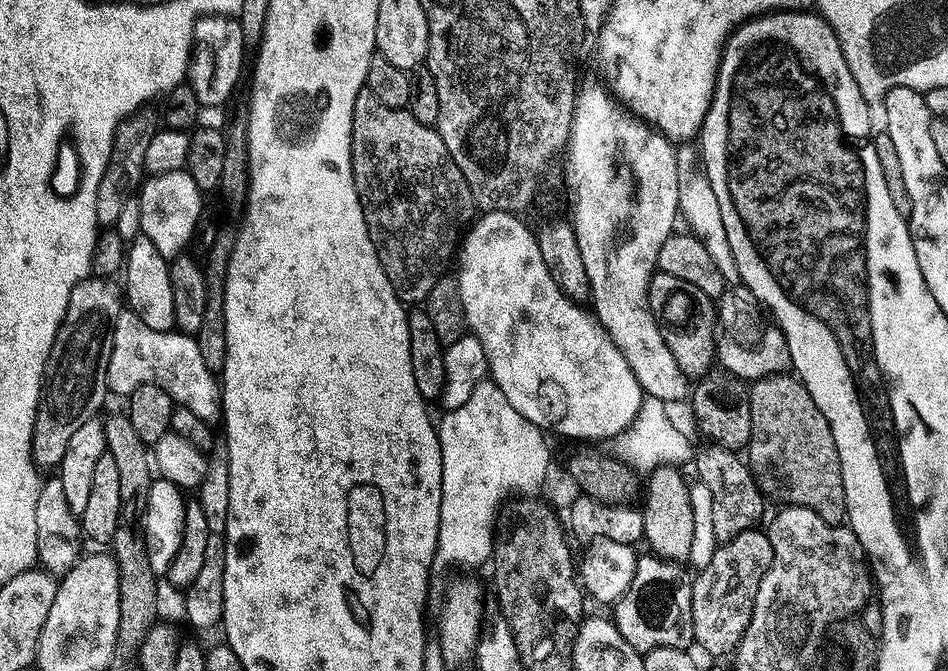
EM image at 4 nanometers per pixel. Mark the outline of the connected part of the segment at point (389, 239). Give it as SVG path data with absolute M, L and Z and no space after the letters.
M362 90L354 102L354 114L352 115L352 173L356 183L356 193L366 218L368 233L374 242L374 250L378 254L378 262L382 266L390 286L396 292L396 297L402 302L409 302L408 300L414 300L410 302L423 302L430 294L430 290L434 290L436 283L449 271L448 263L451 260L453 263L458 252L458 245L462 240L462 233L473 223L472 211L476 208L475 202L472 201L473 193L464 183L462 173L456 169L456 163L450 158L450 154L446 150L446 142L442 142L440 133L436 131L433 125L418 122L418 118L414 118L414 114L407 108L382 106L382 102L378 102L378 98L374 98L372 92Z

